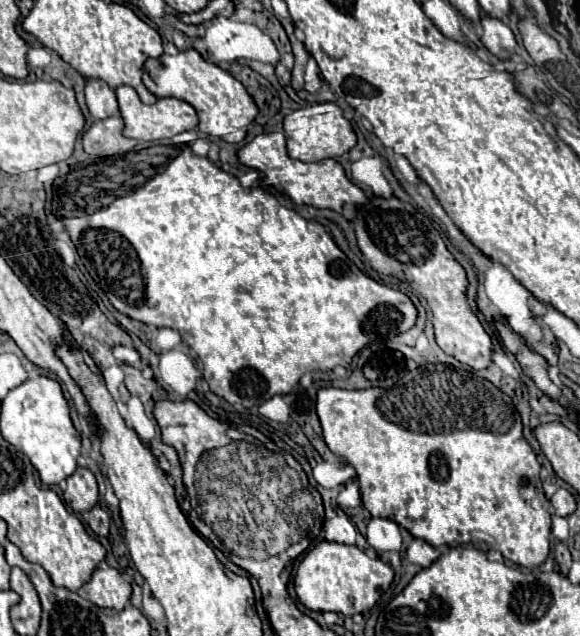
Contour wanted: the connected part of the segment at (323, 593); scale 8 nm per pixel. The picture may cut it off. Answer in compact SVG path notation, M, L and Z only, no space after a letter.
M331 541L317 543L299 563L295 573L295 593L299 601L311 611L335 611L341 615L355 615L371 609L381 593L391 585L393 569L381 559L369 559L355 545L341 545Z

